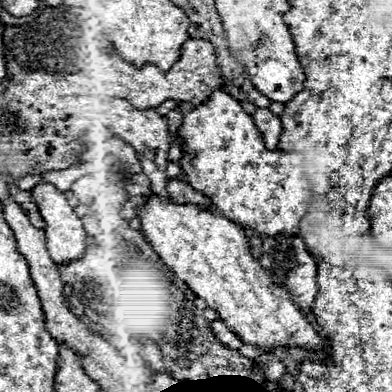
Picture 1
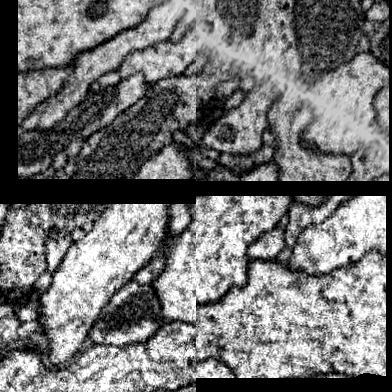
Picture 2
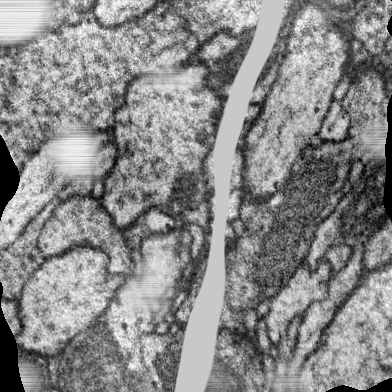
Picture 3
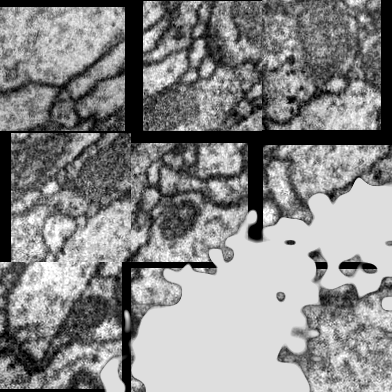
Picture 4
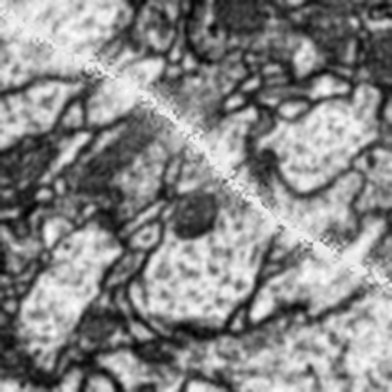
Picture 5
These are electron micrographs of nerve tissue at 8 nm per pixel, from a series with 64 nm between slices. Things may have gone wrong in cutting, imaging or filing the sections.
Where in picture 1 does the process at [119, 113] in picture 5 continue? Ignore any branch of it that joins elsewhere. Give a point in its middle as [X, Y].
[66, 240]

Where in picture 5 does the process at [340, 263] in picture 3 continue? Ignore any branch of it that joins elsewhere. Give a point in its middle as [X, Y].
[73, 120]

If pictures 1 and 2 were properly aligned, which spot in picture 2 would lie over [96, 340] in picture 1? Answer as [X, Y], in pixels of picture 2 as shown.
[70, 102]

